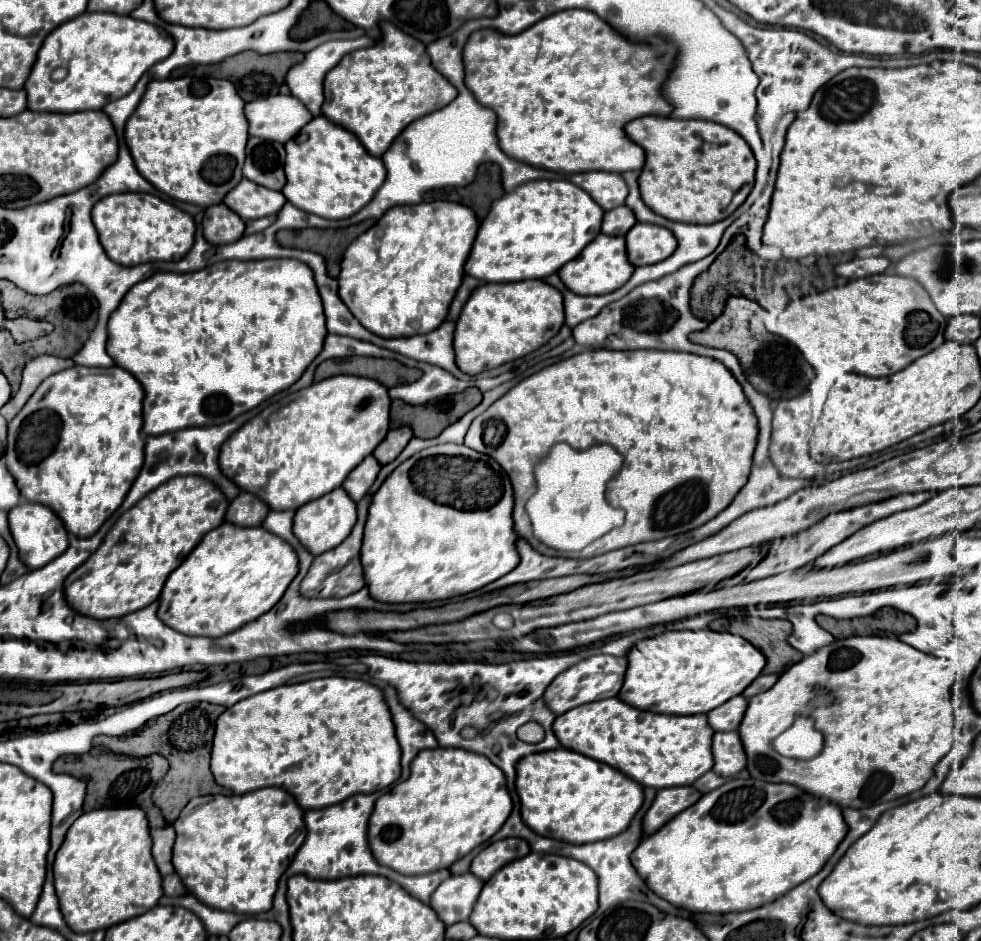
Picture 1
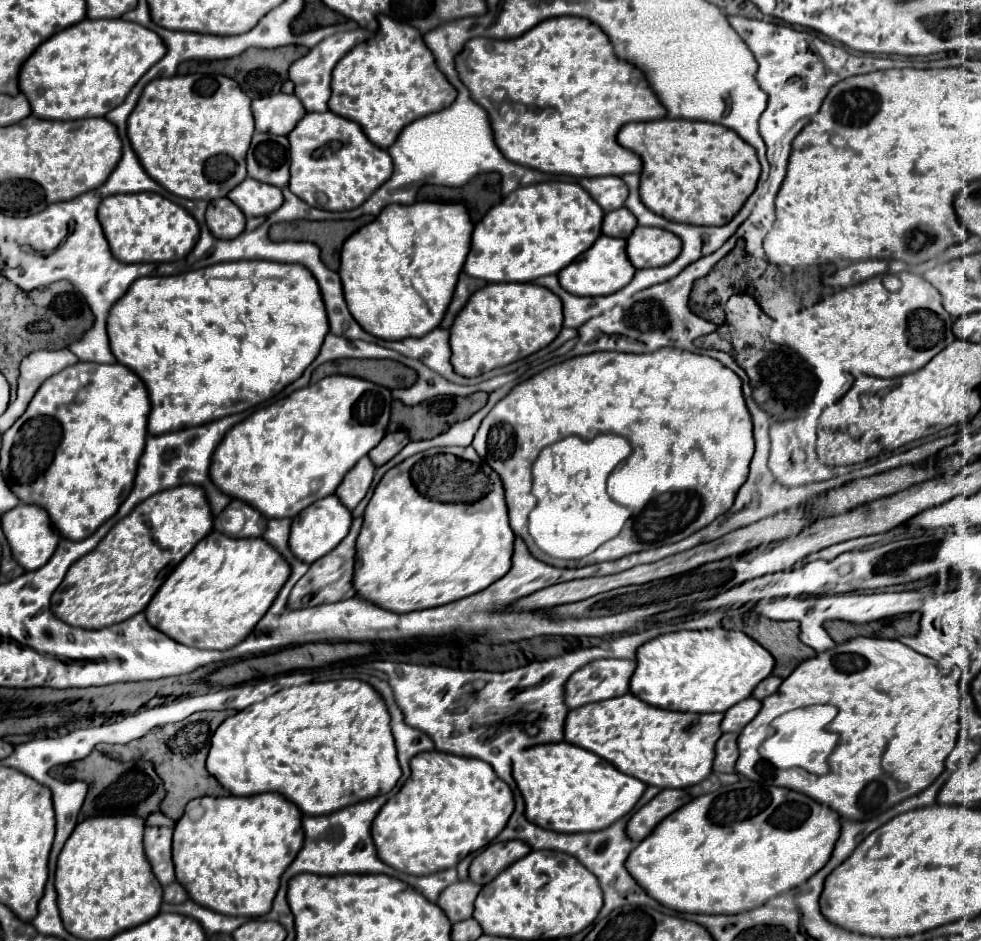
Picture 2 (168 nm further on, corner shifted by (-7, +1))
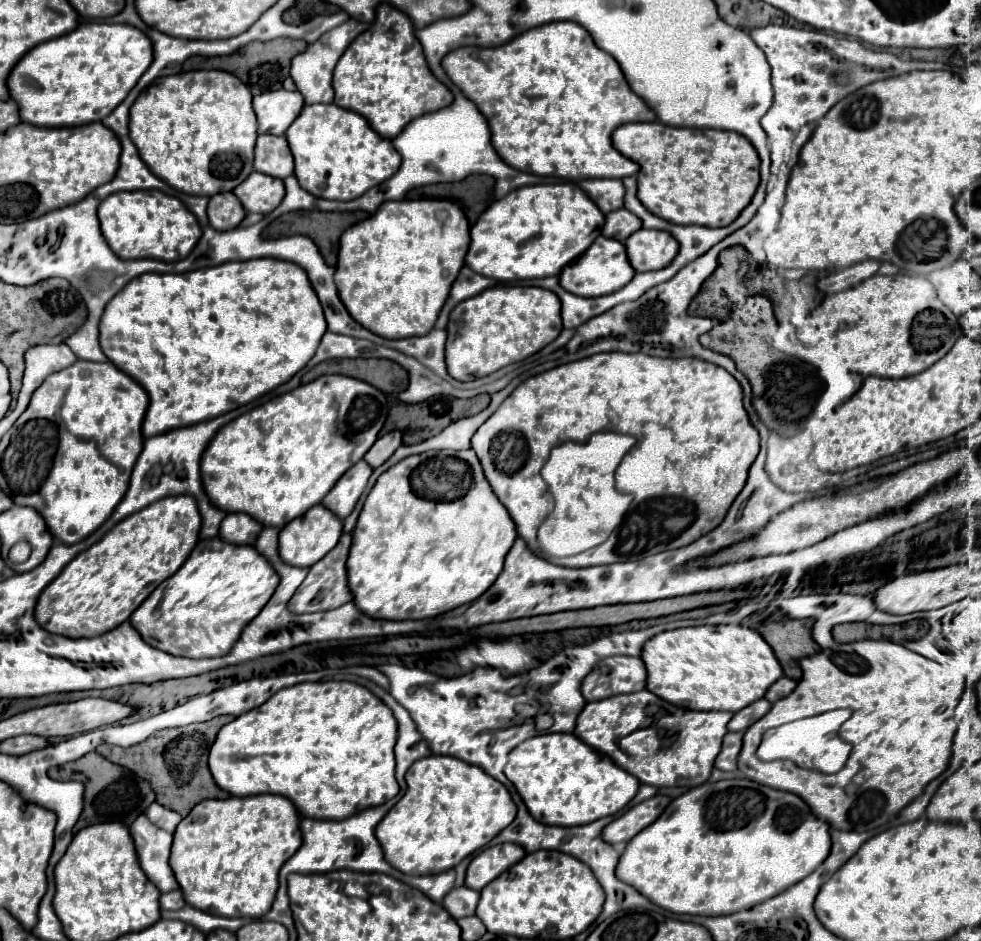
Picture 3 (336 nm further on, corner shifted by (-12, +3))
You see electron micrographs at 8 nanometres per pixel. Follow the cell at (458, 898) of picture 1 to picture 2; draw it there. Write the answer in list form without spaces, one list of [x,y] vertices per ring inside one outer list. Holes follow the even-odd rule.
[[[457,880],[455,884],[447,886],[441,892],[437,904],[447,914],[447,918],[455,924],[455,922],[471,918],[473,902],[475,902],[479,890],[481,890],[481,886],[471,880]]]

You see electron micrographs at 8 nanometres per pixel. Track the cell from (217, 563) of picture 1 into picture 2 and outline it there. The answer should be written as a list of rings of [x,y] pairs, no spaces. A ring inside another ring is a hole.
[[[209,532],[157,590],[145,608],[149,624],[173,640],[207,650],[227,650],[239,644],[259,616],[267,612],[279,588],[291,576],[291,568],[263,538],[243,540],[223,532]]]

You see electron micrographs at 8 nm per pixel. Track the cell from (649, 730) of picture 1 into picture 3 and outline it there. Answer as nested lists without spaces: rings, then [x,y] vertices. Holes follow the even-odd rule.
[[[648,690],[588,702],[578,716],[574,734],[594,750],[612,758],[612,762],[636,776],[642,784],[656,788],[676,784],[704,784],[710,778],[714,758],[720,752],[724,734],[728,732],[726,724],[734,714],[690,712],[682,708],[680,714],[676,714],[676,708],[674,714],[670,714],[670,710],[664,710],[658,704],[662,704],[660,698]]]

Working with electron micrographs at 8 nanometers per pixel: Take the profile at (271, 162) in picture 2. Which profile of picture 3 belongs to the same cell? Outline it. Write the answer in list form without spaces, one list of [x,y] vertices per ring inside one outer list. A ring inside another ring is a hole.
[[[272,134],[258,136],[254,168],[258,172],[264,172],[276,178],[290,176],[294,172],[294,164],[292,164],[292,154],[290,154],[286,138],[272,136]]]

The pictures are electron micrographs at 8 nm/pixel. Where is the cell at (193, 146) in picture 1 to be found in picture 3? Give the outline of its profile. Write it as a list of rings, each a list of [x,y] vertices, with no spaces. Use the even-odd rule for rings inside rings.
[[[194,70],[178,76],[158,78],[136,98],[130,110],[130,138],[138,148],[140,158],[160,180],[164,180],[166,184],[184,194],[230,192],[254,172],[252,160],[256,144],[256,114],[252,110],[252,94],[230,72],[228,74],[214,74],[214,72],[218,70]]]

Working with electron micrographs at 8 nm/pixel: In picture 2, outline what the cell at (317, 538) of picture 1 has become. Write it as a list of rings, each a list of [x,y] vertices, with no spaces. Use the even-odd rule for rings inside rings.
[[[327,496],[323,500],[317,500],[315,504],[311,504],[311,508],[305,508],[303,512],[299,512],[299,516],[295,516],[295,520],[291,524],[289,546],[299,560],[313,564],[327,552],[331,552],[347,536],[349,528],[351,528],[351,512],[345,508],[345,504],[339,500],[339,496]]]

